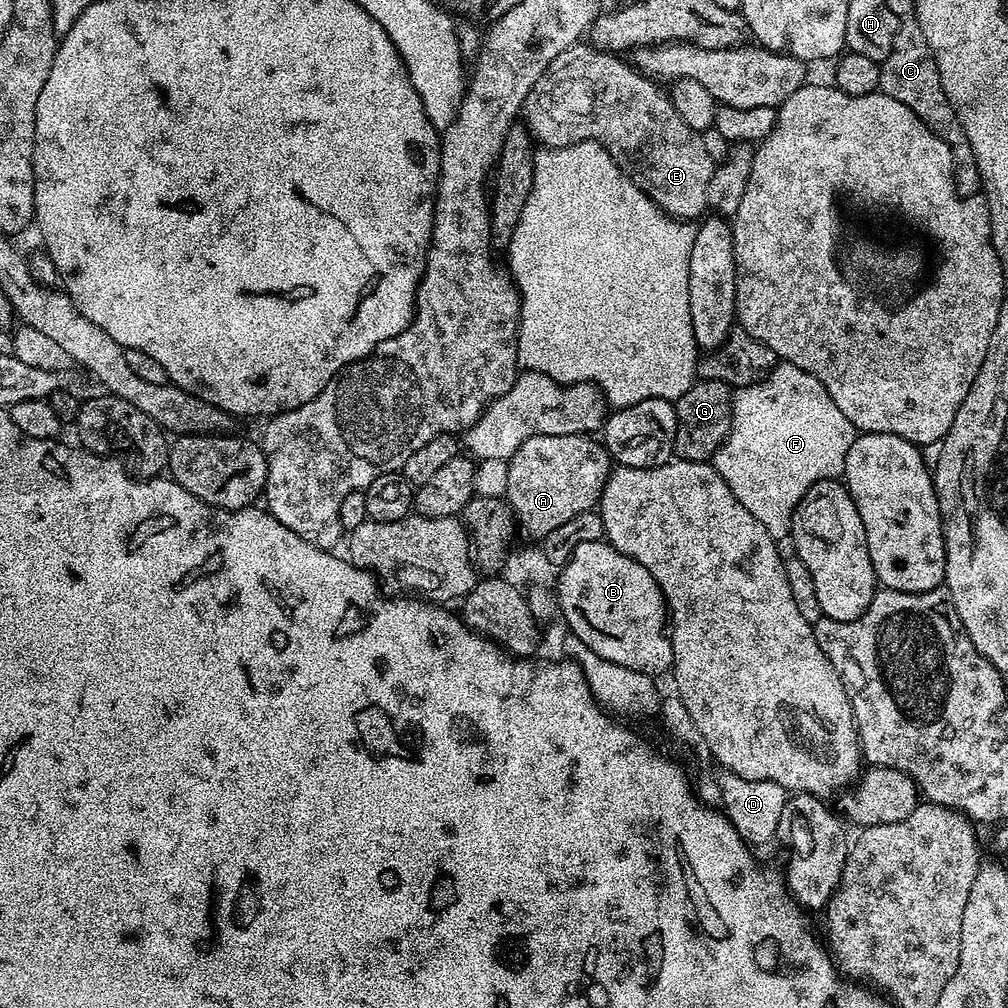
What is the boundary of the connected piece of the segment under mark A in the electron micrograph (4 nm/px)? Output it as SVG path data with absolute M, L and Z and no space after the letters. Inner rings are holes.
M588 434L526 438L507 462L510 475L506 478L506 499L515 523L519 531L521 528L526 535L537 538L543 538L576 514L593 511L614 467L607 448Z

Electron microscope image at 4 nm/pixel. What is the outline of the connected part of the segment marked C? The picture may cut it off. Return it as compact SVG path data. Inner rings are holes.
M915 18L901 19L898 30L894 34L894 46L892 52L880 64L879 91L884 92L890 98L898 98L922 122L926 122L928 128L933 128L950 146L952 157L956 163L956 192L960 196L975 196L981 191L980 171L976 169L976 160L972 156L970 142L964 137L964 131L960 129L960 123L956 112L948 104L946 90L942 90L942 78L938 74L938 66L934 62L934 54L922 35Z

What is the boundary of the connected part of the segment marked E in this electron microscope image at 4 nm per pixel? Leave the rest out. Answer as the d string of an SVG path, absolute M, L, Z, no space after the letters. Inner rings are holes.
M588 42L571 44L565 52L558 54L558 58L554 58L554 62L550 62L550 66L546 66L542 78L538 78L538 82L534 82L529 90L522 109L523 123L532 133L533 141L546 148L565 148L583 140L598 142L612 155L613 162L662 211L678 220L695 221L703 217L709 207L707 190L717 161L710 158L703 135L682 122L678 110L674 110L671 95L665 89L663 92L660 89L663 87L657 81L624 60L627 59L611 52L601 52Z

